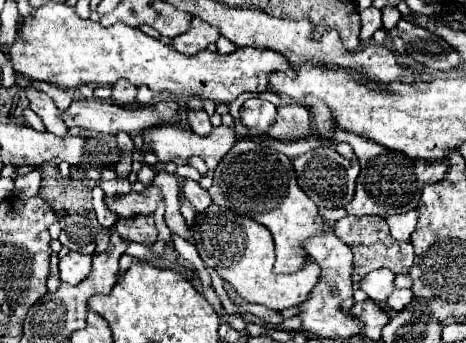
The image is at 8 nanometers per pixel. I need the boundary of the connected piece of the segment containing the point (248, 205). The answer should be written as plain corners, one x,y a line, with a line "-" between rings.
237,141
237,147
225,155
225,163
217,165
209,193
213,203
247,215
271,231
275,239
277,273
293,273
305,267
305,261
309,261
303,249
305,239
327,229
317,205
297,185
291,159
255,141

